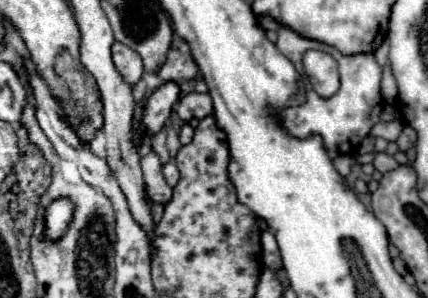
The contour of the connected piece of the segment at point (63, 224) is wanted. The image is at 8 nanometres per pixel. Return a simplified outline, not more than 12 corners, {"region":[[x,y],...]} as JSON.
{"region":[[56,198],[44,208],[42,240],[64,238],[74,202]]}

